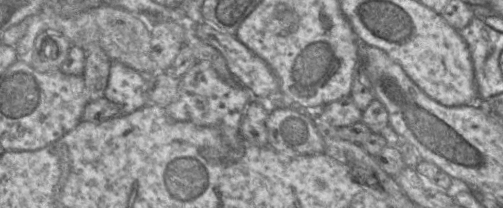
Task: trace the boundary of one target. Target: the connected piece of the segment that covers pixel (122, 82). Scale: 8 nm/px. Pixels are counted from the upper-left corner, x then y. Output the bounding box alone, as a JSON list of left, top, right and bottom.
[104,61,148,115]

